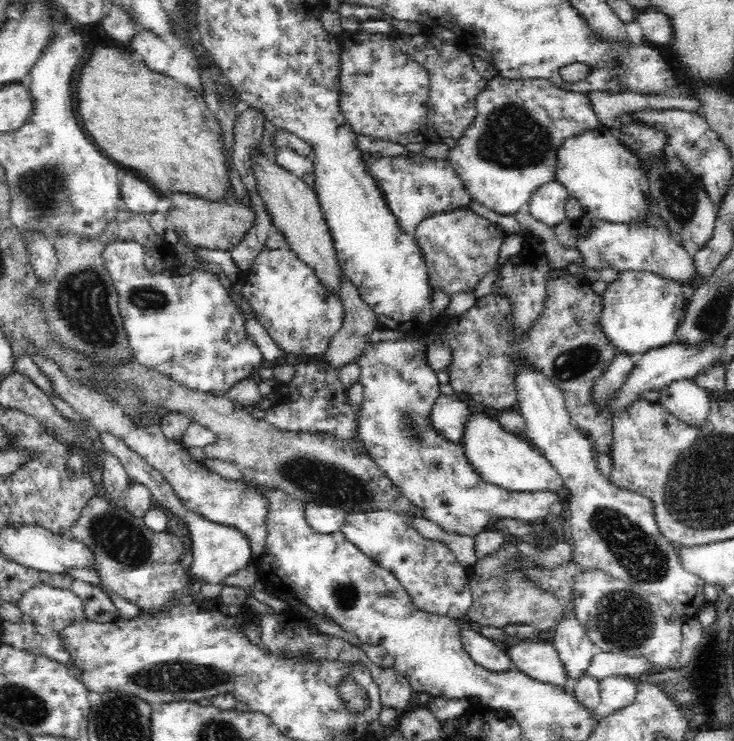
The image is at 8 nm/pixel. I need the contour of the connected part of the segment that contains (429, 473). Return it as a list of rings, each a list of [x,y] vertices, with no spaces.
[[[409,334],[402,340],[370,342],[357,358],[360,366],[359,382],[364,386],[363,401],[357,413],[356,436],[354,439],[363,446],[364,453],[385,473],[391,484],[428,520],[436,523],[442,530],[460,536],[475,537],[484,531],[496,518],[514,518],[532,521],[548,516],[549,508],[554,502],[561,502],[558,494],[540,490],[533,495],[507,491],[501,486],[493,485],[480,476],[468,461],[464,446],[444,437],[431,422],[432,406],[436,398],[442,395],[438,374],[426,364],[426,348],[423,335]]]

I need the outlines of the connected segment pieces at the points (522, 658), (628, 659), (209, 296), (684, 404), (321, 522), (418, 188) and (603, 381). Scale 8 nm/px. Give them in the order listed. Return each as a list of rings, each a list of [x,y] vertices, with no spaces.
[[[518,641],[507,646],[507,654],[518,670],[535,680],[571,690],[571,682],[552,641]]]
[[[602,652],[593,656],[591,666],[584,670],[584,675],[592,675],[598,681],[607,676],[625,676],[632,679],[641,679],[658,668],[644,656],[627,656],[627,654],[616,654]]]
[[[114,241],[104,249],[102,258],[104,259],[104,264],[106,265],[108,273],[111,275],[111,280],[115,284],[116,293],[118,293],[118,306],[120,309],[120,315],[122,315],[124,321],[124,329],[126,329],[126,333],[128,333],[128,344],[130,344],[132,353],[136,355],[136,361],[141,365],[155,370],[156,373],[163,374],[163,376],[169,378],[169,380],[184,385],[185,388],[190,390],[218,395],[230,390],[230,388],[232,388],[234,384],[238,384],[240,380],[251,378],[256,368],[267,364],[263,360],[262,351],[260,351],[260,347],[256,345],[256,341],[246,333],[246,323],[244,323],[246,322],[246,319],[244,319],[244,311],[234,303],[234,299],[232,299],[232,295],[230,295],[231,288],[236,290],[239,285],[236,285],[234,282],[226,281],[223,277],[212,274],[212,272],[199,269],[195,269],[193,272],[190,272],[190,274],[175,274],[173,270],[164,270],[164,272],[154,274],[151,271],[148,271],[145,267],[144,247],[137,244],[137,242],[132,241]]]
[[[696,378],[668,383],[658,391],[658,402],[681,422],[692,426],[700,426],[706,422],[713,392],[702,389],[696,383]]]
[[[323,502],[305,503],[306,522],[320,534],[332,534],[334,531],[340,531],[340,527],[345,522],[343,507],[326,506]]]
[[[423,154],[384,156],[371,162],[369,174],[379,182],[388,207],[399,218],[404,233],[414,234],[418,223],[429,214],[469,207],[472,199],[448,159],[436,160]]]
[[[620,353],[612,359],[608,370],[592,386],[592,399],[598,406],[606,406],[617,390],[626,382],[635,366],[636,354]]]

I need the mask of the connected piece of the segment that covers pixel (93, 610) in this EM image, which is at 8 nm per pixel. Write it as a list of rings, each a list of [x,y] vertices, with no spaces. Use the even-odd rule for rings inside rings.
[[[56,580],[56,586],[69,586],[74,593],[80,594],[84,598],[84,613],[87,614],[88,620],[96,623],[106,623],[116,621],[118,616],[118,607],[110,595],[92,583],[70,580]]]

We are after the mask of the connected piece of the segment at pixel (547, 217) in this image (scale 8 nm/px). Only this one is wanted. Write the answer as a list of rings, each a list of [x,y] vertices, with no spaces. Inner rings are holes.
[[[552,179],[538,187],[529,201],[530,214],[540,222],[553,227],[564,221],[565,206],[569,199],[568,191],[559,180]]]

